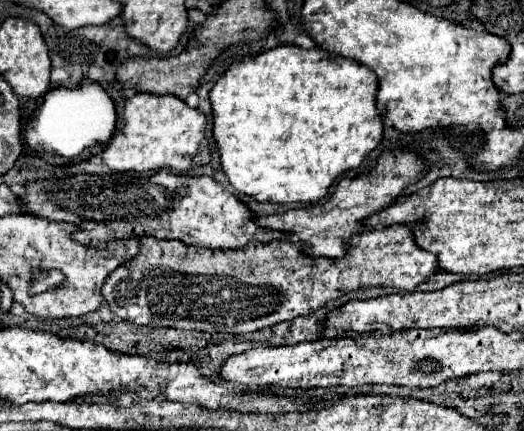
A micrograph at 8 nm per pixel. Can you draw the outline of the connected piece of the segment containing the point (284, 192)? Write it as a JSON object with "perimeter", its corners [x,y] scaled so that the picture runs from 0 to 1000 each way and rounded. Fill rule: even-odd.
{"perimeter":[[[531,102],[527,111],[515,111],[492,130],[468,132],[450,148],[443,148],[424,179],[408,195],[405,213],[401,213],[401,232],[405,232],[405,265],[408,265],[408,325],[416,334],[416,348],[420,348],[420,371],[424,371],[424,390],[431,399],[431,408],[439,413],[439,427],[469,450],[469,455],[481,455],[489,459],[492,469],[527,469],[527,473],[561,473],[561,469],[607,469],[615,464],[630,432],[649,413],[656,408],[660,399],[668,394],[679,394],[695,367],[721,343],[721,334],[729,329],[729,311],[733,311],[733,288],[729,288],[729,265],[718,246],[718,209],[721,209],[721,176],[676,144],[676,139],[664,139],[664,135],[653,135],[653,130],[641,130],[641,125],[630,125],[615,111],[573,111],[573,107],[561,107],[561,102]]]}

